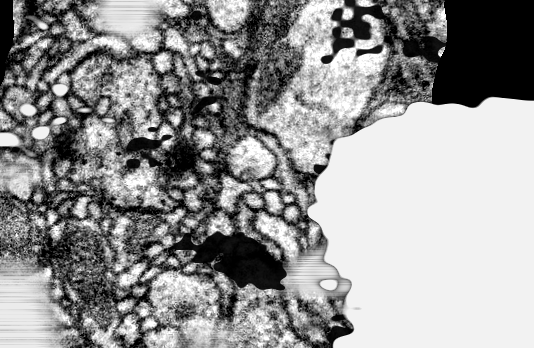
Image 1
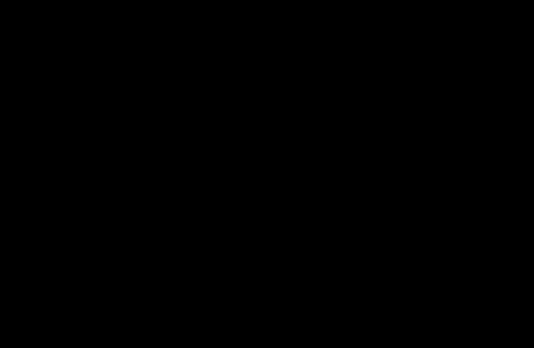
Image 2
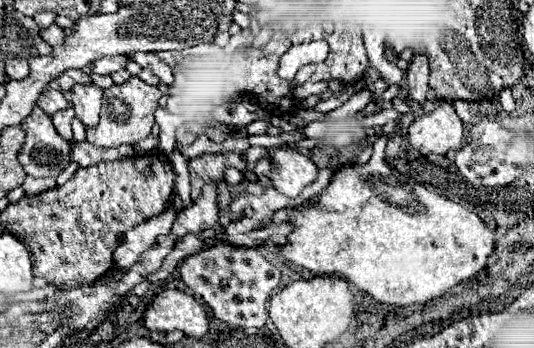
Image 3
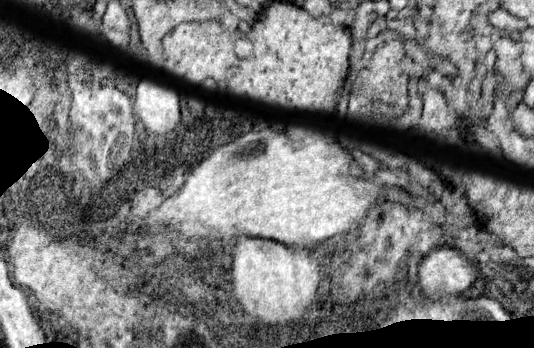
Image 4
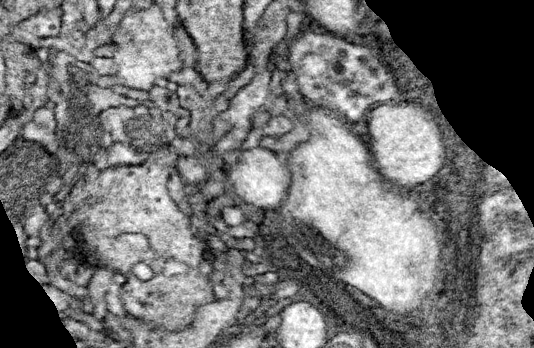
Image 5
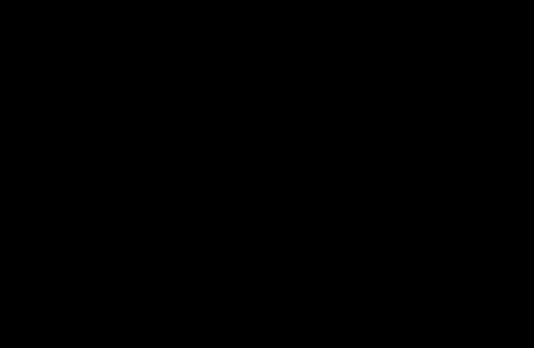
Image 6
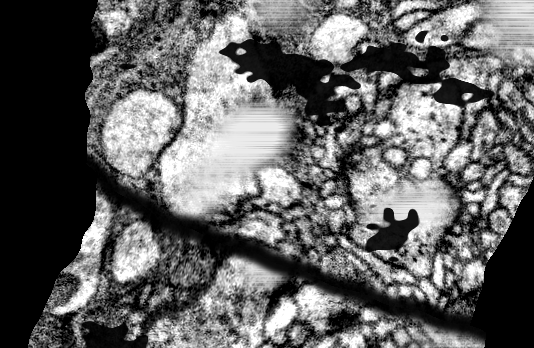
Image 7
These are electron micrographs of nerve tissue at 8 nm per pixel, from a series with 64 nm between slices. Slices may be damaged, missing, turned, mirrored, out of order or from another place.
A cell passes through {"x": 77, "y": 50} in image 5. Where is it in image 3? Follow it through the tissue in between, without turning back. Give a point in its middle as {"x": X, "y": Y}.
{"x": 105, "y": 66}

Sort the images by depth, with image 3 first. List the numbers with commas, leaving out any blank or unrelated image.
3, 1, 5, 7, 4

